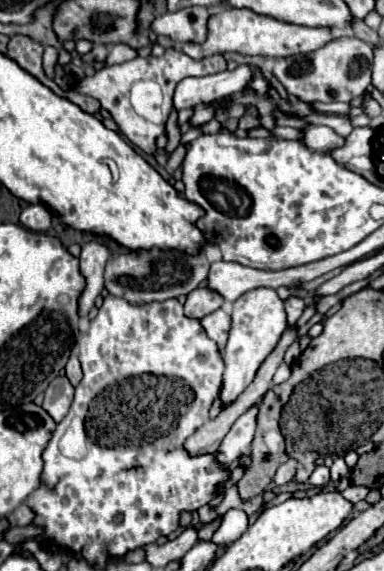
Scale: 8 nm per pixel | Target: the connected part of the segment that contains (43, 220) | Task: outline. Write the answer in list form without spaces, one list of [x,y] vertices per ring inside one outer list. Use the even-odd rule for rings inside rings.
[[[28,205],[20,213],[20,223],[30,231],[46,233],[50,229],[50,211],[44,205]]]

